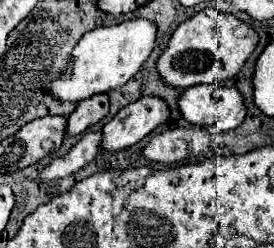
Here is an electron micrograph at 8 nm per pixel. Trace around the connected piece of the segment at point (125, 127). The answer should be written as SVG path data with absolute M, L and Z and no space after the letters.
M144 96L122 108L104 128L102 150L118 152L134 146L148 136L156 126L168 120L168 106L156 96Z

